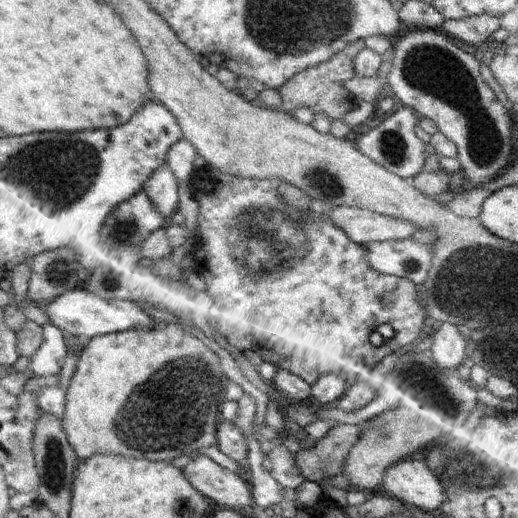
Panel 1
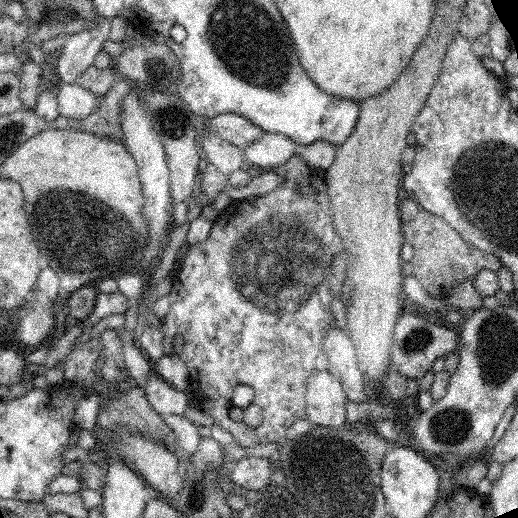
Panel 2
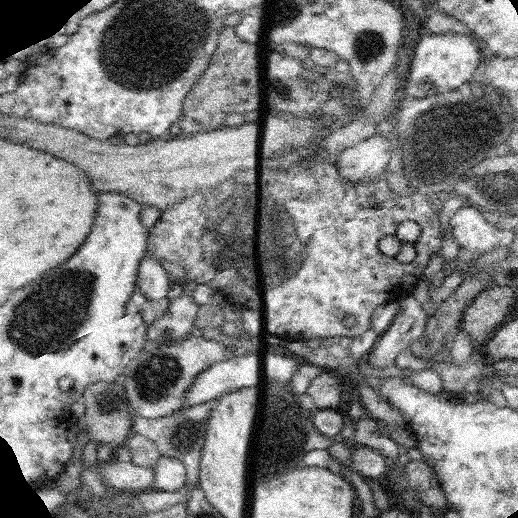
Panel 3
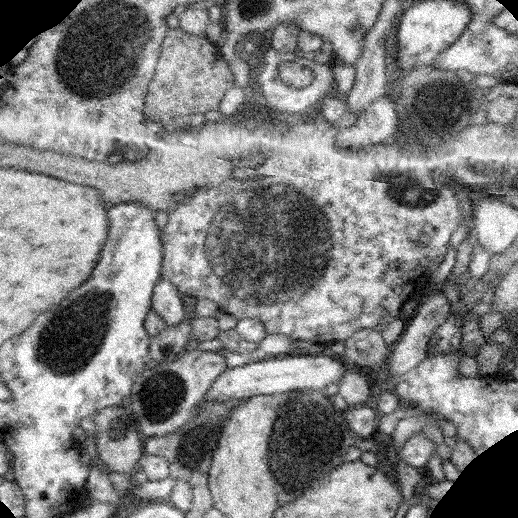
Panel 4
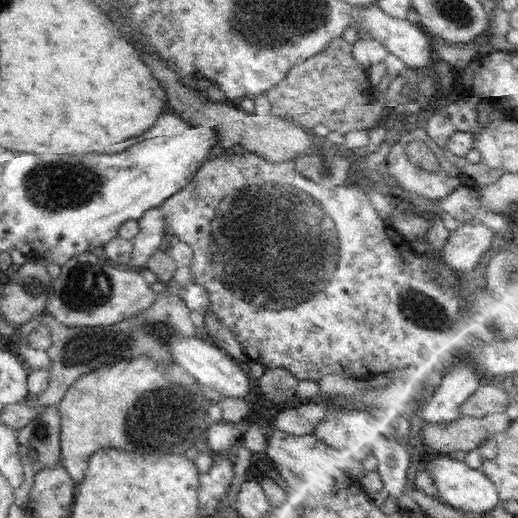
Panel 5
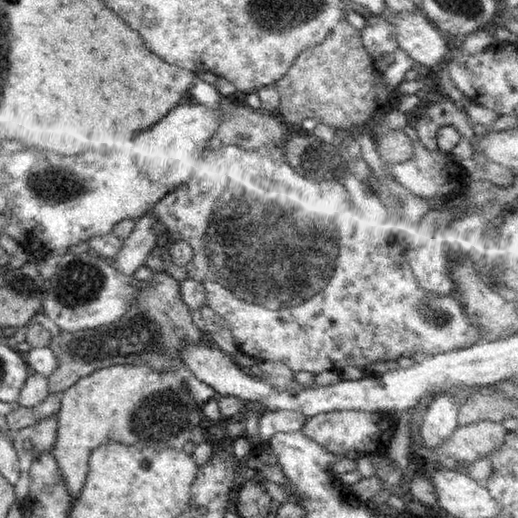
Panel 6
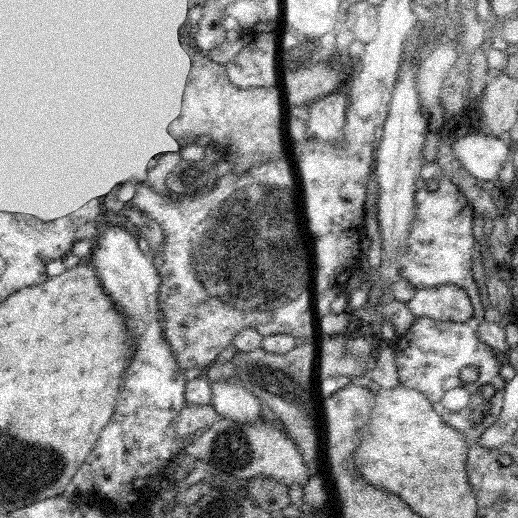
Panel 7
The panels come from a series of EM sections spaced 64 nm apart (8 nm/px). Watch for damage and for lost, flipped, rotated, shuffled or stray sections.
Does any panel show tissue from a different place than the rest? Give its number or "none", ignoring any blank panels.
none

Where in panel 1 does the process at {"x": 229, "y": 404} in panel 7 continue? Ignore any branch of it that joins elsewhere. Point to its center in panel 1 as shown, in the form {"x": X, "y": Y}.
{"x": 162, "y": 190}

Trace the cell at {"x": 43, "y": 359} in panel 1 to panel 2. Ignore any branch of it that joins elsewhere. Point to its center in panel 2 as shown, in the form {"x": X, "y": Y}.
{"x": 73, "y": 103}

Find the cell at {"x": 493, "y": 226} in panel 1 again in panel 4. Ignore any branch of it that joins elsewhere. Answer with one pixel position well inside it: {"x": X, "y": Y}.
{"x": 426, "y": 31}

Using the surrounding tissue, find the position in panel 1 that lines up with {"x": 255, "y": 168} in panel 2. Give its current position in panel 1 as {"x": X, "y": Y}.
{"x": 169, "y": 222}

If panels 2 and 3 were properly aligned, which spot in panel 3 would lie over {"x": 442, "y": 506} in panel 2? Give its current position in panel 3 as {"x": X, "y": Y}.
{"x": 449, "y": 33}

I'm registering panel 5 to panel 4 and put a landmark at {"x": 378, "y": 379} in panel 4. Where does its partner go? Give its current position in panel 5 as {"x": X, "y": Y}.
{"x": 264, "y": 419}

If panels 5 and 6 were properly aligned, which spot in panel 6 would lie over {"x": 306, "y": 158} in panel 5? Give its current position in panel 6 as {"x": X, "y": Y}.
{"x": 294, "y": 154}

